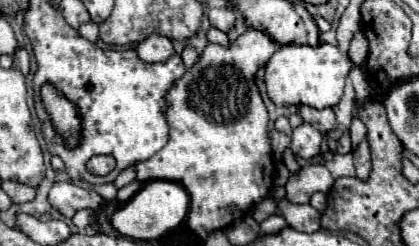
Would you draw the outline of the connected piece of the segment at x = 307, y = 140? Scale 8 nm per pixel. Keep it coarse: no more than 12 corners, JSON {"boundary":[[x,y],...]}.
{"boundary":[[312,124],[294,128],[292,152],[304,160],[320,154],[322,134]]}

